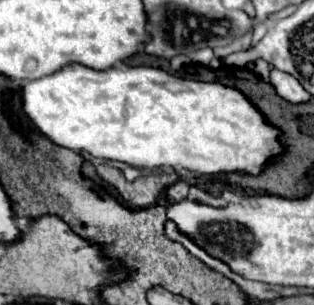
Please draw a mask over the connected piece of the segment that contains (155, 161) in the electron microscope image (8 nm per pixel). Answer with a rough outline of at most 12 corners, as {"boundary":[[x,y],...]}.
{"boundary":[[80,63],[22,85],[54,145],[258,175],[280,131],[236,89]]}

